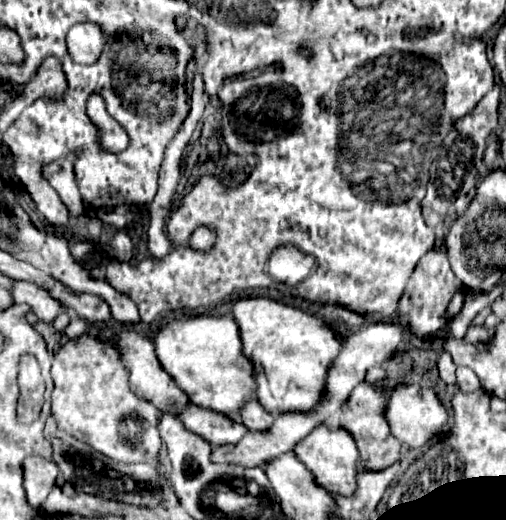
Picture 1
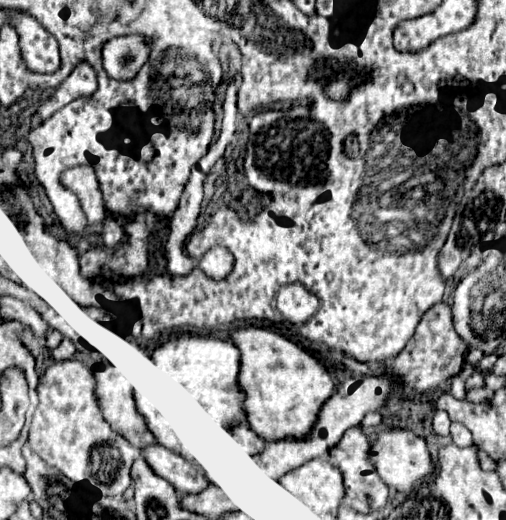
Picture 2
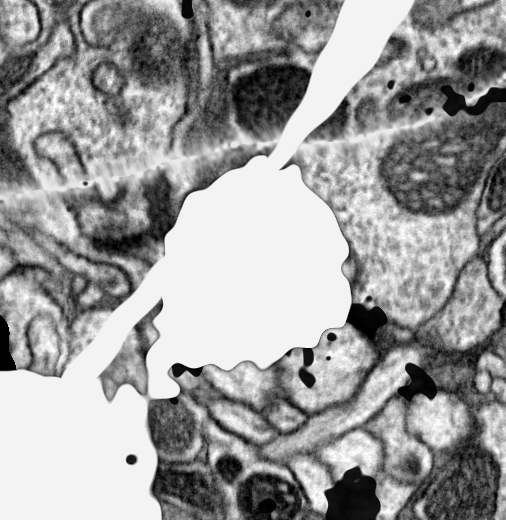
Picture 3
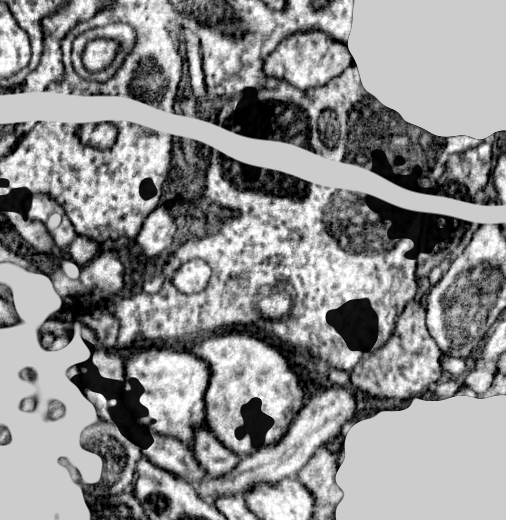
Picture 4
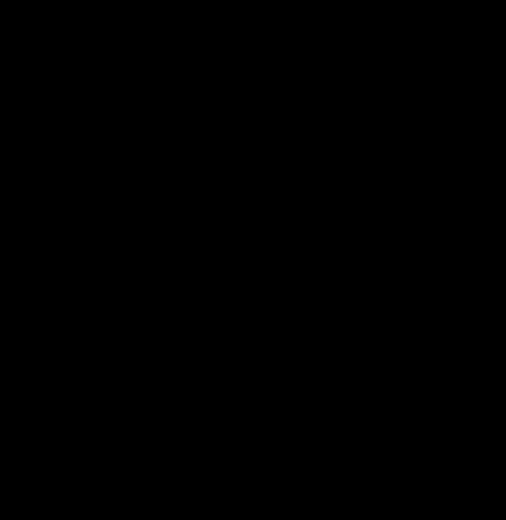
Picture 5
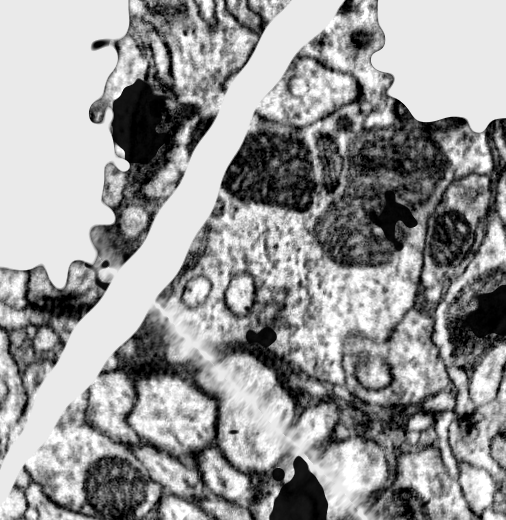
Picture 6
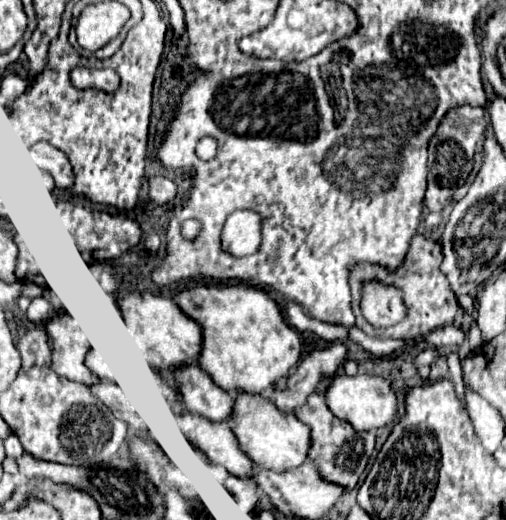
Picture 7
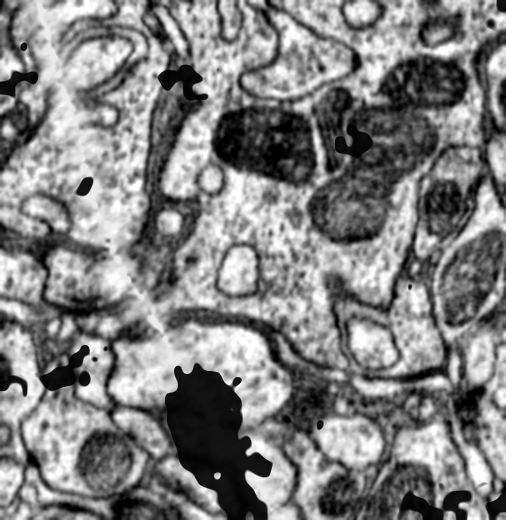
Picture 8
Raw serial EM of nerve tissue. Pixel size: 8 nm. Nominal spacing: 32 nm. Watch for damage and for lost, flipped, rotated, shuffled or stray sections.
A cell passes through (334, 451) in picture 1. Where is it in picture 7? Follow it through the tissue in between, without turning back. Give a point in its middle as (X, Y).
(278, 442)

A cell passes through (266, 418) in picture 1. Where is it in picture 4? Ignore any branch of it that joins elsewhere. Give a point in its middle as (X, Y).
(209, 452)

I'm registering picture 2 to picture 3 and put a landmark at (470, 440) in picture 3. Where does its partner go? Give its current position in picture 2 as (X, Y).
(424, 478)

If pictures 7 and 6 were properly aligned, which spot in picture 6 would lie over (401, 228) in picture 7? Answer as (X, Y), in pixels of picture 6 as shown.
(391, 300)

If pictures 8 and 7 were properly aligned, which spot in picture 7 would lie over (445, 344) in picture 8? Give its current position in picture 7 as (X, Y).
(457, 299)

